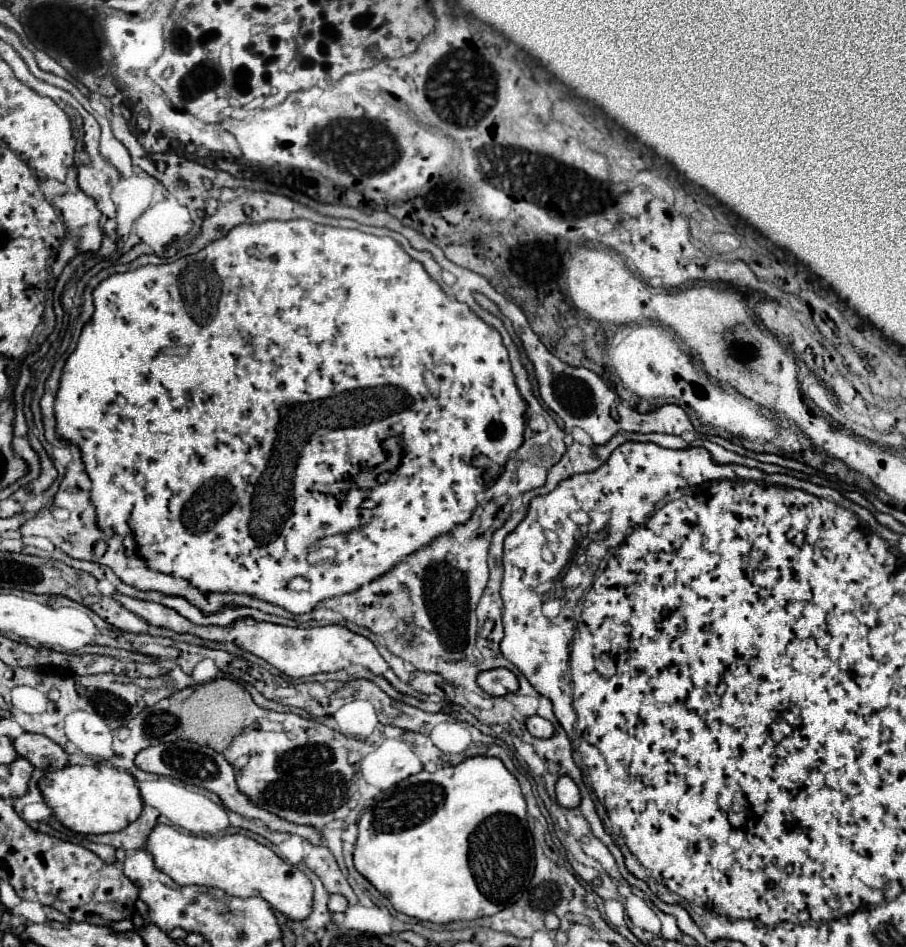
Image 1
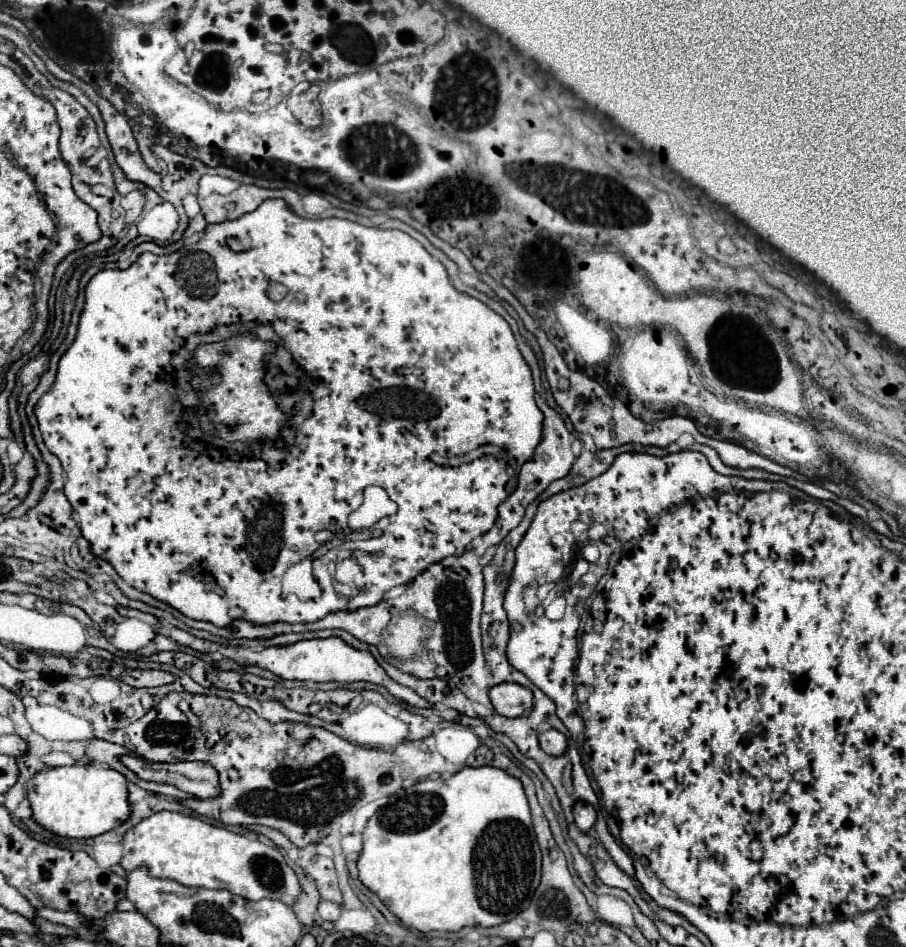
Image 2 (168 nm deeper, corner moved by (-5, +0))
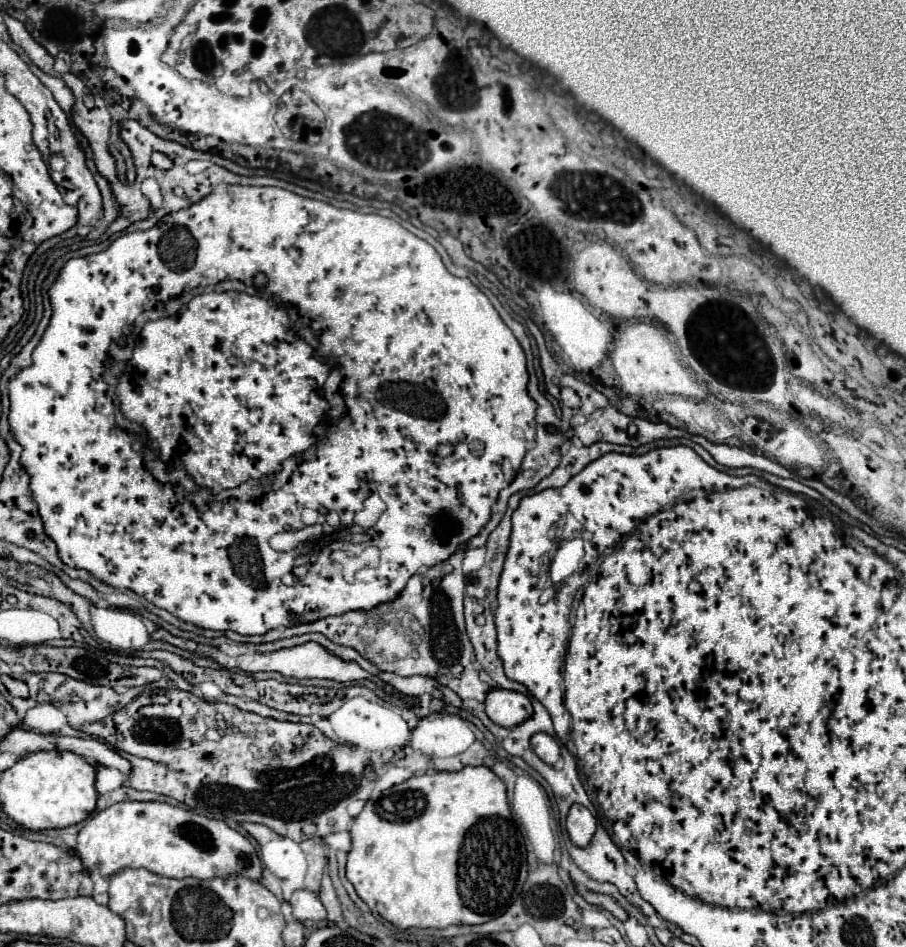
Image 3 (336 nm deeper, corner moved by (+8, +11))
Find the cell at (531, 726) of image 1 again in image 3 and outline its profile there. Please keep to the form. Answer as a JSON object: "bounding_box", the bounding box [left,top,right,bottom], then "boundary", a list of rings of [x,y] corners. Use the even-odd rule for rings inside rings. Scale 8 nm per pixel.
{"bounding_box":[532,734,560,766],"boundary":[[[534,734],[532,748],[534,748],[536,756],[548,766],[554,766],[560,760],[560,748],[558,748],[556,740],[548,734]]]}

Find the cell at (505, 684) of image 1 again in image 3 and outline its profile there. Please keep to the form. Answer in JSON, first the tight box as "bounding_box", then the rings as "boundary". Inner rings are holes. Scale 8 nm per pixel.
{"bounding_box":[486,690,532,728],"boundary":[[[492,690],[486,698],[488,718],[502,728],[516,728],[532,716],[532,704],[528,696],[510,690]]]}

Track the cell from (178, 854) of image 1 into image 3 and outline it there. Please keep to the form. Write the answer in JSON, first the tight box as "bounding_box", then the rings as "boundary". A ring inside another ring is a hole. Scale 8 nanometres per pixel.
{"bounding_box":[74,802,262,880],"boundary":[[[116,802],[102,812],[92,814],[84,828],[78,832],[74,852],[82,860],[86,872],[96,868],[102,876],[114,876],[124,868],[146,868],[164,878],[200,878],[210,880],[222,874],[242,874],[250,880],[258,880],[262,876],[262,864],[256,848],[250,840],[246,840],[240,832],[232,830],[222,820],[212,820],[178,806],[162,804],[162,802]]]}

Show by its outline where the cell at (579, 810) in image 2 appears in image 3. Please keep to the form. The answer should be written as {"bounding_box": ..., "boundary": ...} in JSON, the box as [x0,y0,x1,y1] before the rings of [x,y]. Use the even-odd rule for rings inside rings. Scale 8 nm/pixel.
{"bounding_box":[566,804,596,848],"boundary":[[[574,804],[568,812],[568,820],[566,820],[566,830],[570,834],[570,840],[574,846],[578,848],[586,848],[596,832],[596,820],[590,814],[588,808]]]}

